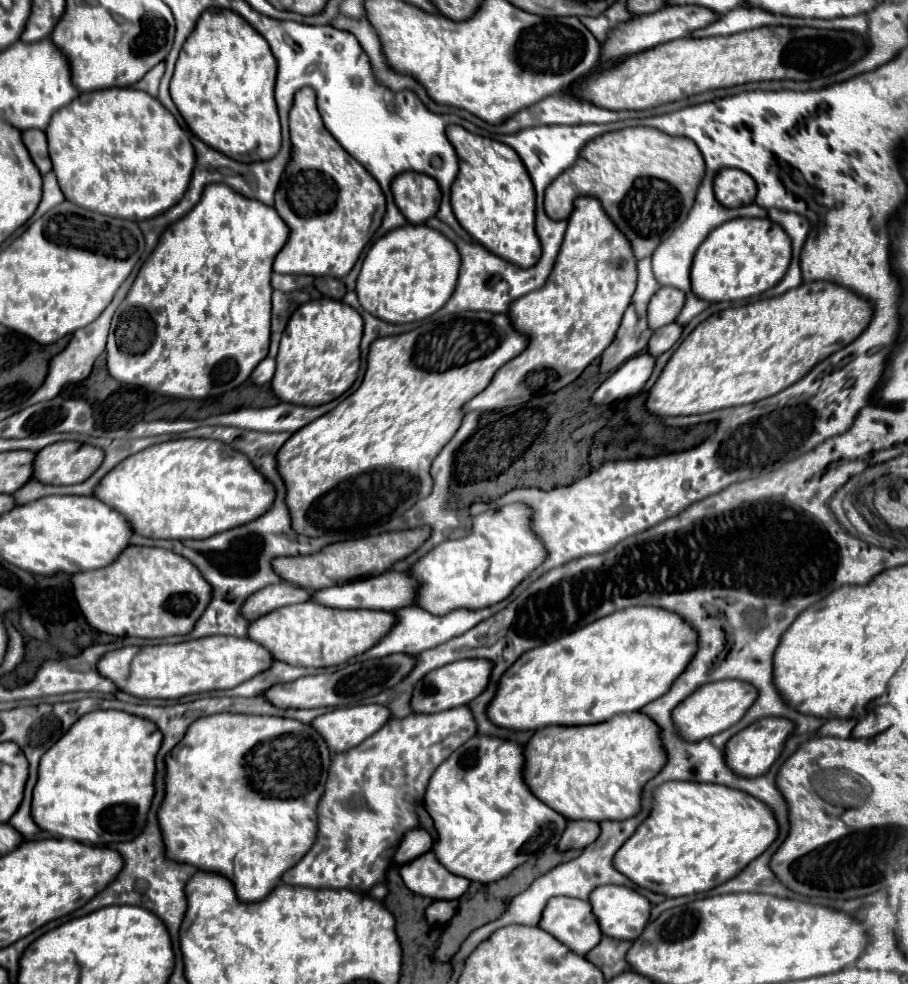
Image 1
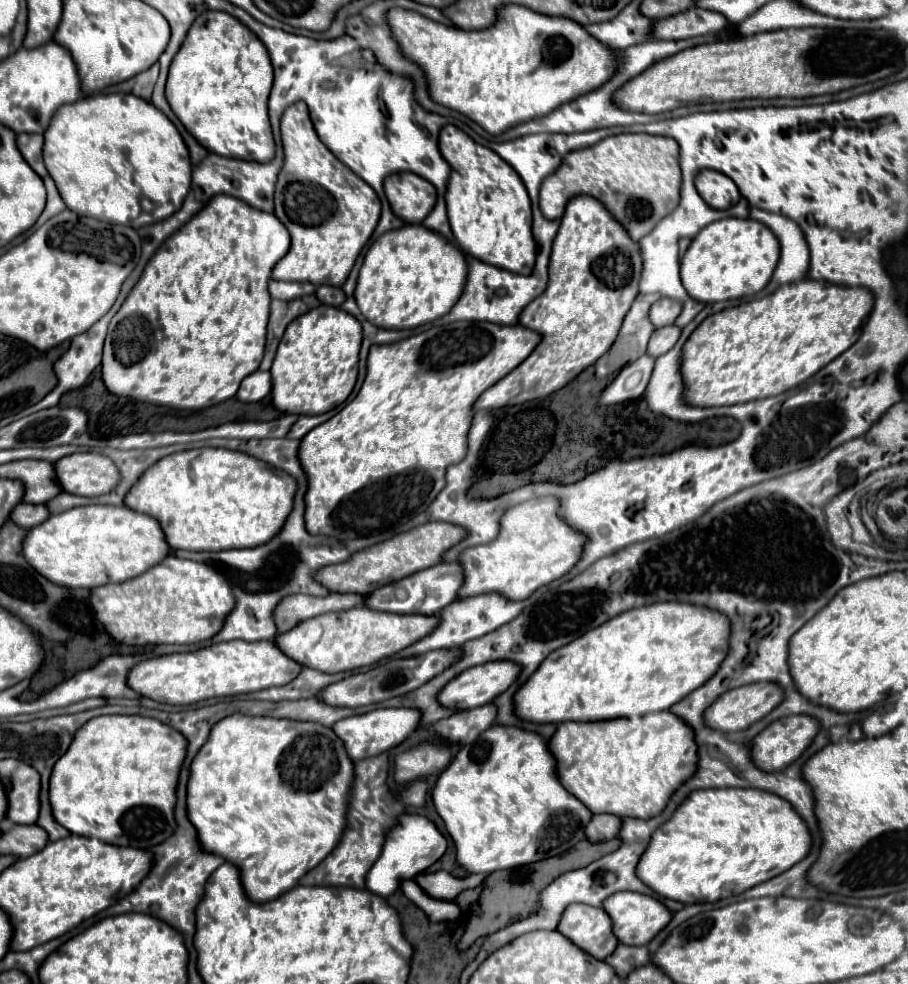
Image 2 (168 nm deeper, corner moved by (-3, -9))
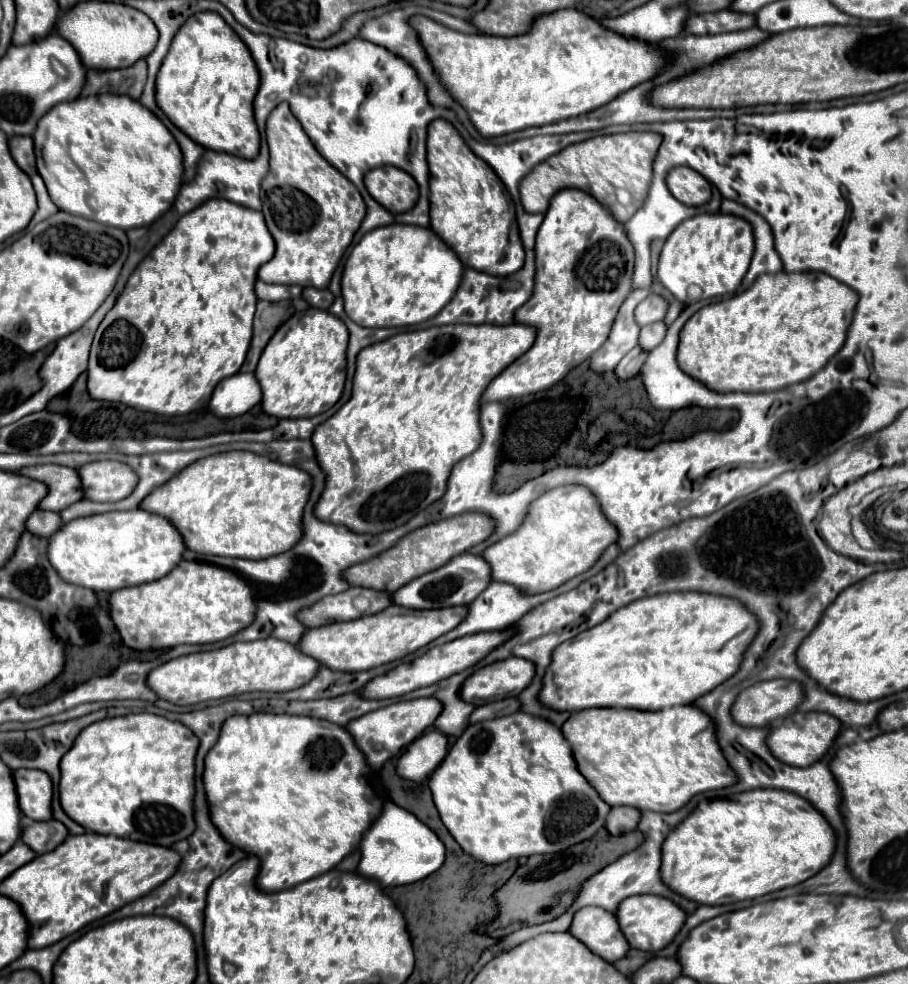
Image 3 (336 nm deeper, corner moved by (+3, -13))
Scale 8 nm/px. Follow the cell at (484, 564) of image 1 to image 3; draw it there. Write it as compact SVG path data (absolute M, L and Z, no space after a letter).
M563 485L553 489L553 497L533 501L525 523L509 537L487 547L483 557L493 569L493 581L513 583L525 593L543 593L593 567L615 541L617 529L601 515L591 491L581 485Z

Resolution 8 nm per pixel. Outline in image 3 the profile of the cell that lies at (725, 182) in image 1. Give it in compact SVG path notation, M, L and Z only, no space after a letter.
M675 167L665 181L667 181L671 195L685 205L697 207L711 199L709 181L701 173L689 167Z

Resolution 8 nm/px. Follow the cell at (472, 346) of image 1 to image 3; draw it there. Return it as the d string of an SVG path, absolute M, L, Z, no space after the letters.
M483 323L483 325L441 325L441 327L421 329L421 331L399 333L399 335L385 339L385 341L379 341L379 343L365 347L365 351L361 351L361 355L357 355L357 371L355 371L355 379L353 379L351 399L333 417L329 417L325 423L321 423L311 437L315 451L317 451L319 465L325 467L323 471L327 473L327 487L325 487L317 507L315 507L315 515L319 519L329 521L329 523L341 523L341 525L349 527L351 531L373 535L373 527L377 527L379 531L383 531L385 527L399 527L399 525L407 523L411 517L415 517L419 511L423 511L425 507L429 507L437 499L441 499L447 491L447 479L451 475L453 465L457 461L461 461L463 457L471 455L481 443L481 423L479 423L481 403L479 401L481 401L485 387L507 365L511 365L519 355L523 355L533 345L533 341L535 341L535 329L531 325L521 325L521 323L487 325L487 323Z

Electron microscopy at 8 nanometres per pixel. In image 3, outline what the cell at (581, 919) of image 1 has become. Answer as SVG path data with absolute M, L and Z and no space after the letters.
M585 907L577 911L569 931L579 941L583 941L593 953L611 963L623 959L631 949L619 929L615 913L605 911L601 907Z

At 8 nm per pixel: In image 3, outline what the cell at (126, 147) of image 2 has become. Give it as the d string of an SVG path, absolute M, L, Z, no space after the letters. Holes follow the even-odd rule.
M99 95L59 103L39 119L33 141L37 171L43 177L53 203L71 215L81 215L85 219L109 223L111 227L121 229L145 227L159 219L159 215L171 207L179 193L183 155L175 137L147 107L141 107L139 101L133 101L127 95ZM95 193L105 195L97 201ZM99 207L107 207L105 213L99 213Z

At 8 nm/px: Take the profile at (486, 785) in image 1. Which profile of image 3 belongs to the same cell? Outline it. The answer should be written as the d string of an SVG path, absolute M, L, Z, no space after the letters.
M517 711L501 719L473 723L453 743L441 767L429 779L435 807L455 841L481 863L503 863L539 853L559 853L593 837L605 827L611 807L593 791L593 785L577 771L573 749L551 721Z

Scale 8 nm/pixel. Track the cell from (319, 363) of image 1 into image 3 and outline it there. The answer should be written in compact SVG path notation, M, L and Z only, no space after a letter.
M307 309L287 319L269 339L255 369L255 377L263 389L263 411L289 419L313 417L331 409L341 399L345 385L347 339L347 327L327 311Z

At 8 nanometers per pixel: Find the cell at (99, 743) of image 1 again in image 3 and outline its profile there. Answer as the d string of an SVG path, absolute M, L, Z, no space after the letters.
M131 713L97 721L75 739L71 751L61 759L59 801L67 815L87 831L117 835L133 841L145 841L171 847L195 831L195 755L199 739L183 723L169 721L161 715Z

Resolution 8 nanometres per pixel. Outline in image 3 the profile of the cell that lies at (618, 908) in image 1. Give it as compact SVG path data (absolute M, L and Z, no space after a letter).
M637 895L631 899L625 899L619 909L617 909L617 919L621 925L621 931L625 933L629 945L633 949L641 949L641 951L661 951L665 949L675 935L681 931L681 927L687 921L687 911L681 909L677 903L673 903L671 899L661 899L657 895Z

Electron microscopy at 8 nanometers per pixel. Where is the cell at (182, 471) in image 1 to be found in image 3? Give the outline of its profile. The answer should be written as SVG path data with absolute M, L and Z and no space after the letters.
M227 451L199 459L185 467L165 487L157 487L141 503L141 509L167 517L183 535L191 551L205 555L241 557L241 559L267 559L291 551L303 537L303 511L309 501L313 481L309 473L293 465L273 461L265 455L249 451Z

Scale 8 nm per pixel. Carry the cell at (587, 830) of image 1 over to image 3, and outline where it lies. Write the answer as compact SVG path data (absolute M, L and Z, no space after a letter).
M613 807L607 817L607 829L611 835L621 835L627 831L635 831L641 821L641 811L635 807Z

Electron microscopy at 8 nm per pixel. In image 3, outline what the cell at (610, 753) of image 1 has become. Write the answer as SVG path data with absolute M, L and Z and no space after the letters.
M695 705L655 713L593 707L573 713L561 731L573 745L581 773L611 807L631 805L641 811L673 813L697 793L737 783L737 775L721 751L713 719Z

